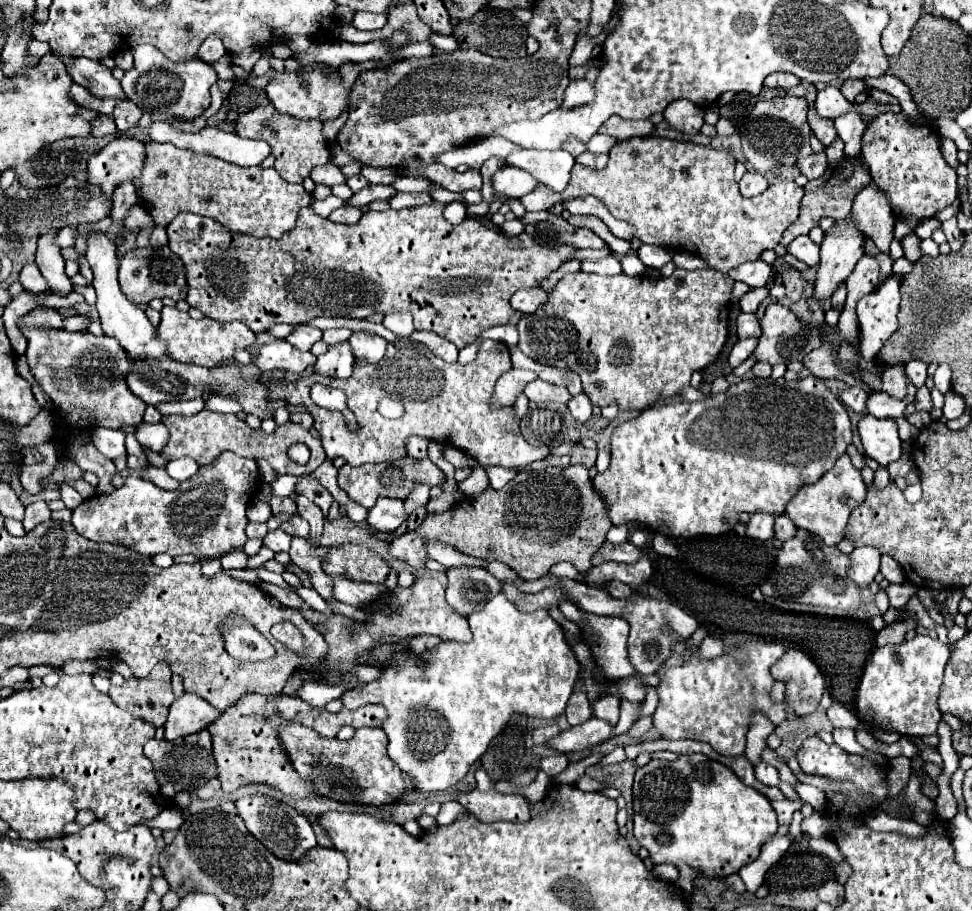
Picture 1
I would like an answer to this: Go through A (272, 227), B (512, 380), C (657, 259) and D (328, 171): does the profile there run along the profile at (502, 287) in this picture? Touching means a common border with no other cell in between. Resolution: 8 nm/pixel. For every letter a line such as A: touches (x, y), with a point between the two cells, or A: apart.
A: touches (238, 232)
B: apart
C: apart
D: apart

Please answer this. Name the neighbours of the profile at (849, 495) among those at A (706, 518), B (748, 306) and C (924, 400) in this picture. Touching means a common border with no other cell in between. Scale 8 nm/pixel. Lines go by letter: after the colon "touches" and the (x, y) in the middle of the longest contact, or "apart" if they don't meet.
A: touches (814, 482)
B: apart
C: apart

